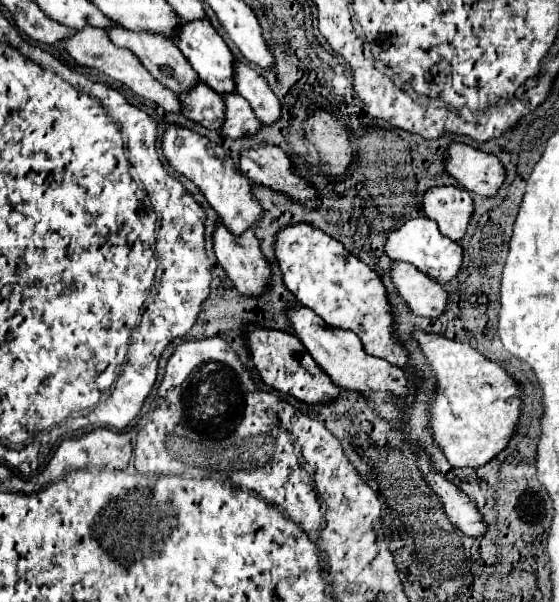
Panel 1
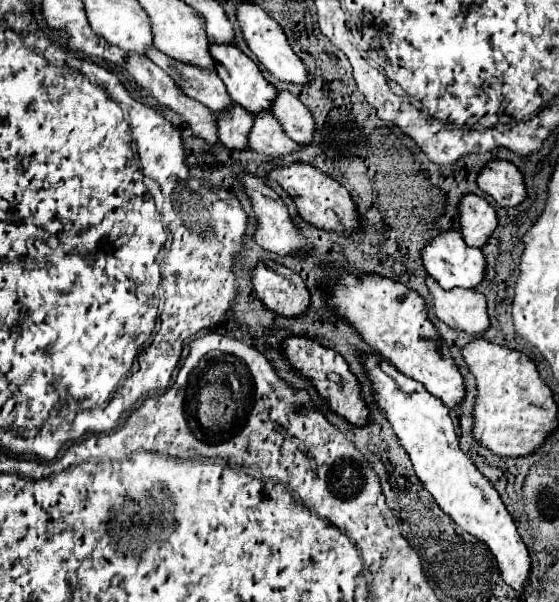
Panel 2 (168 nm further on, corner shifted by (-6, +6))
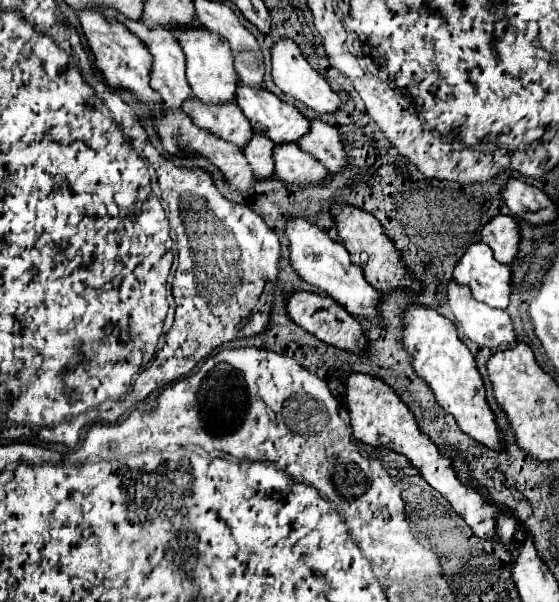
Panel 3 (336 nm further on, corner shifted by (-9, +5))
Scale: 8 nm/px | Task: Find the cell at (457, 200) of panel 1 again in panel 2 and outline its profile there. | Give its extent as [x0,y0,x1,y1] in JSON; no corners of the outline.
[460,199,498,247]

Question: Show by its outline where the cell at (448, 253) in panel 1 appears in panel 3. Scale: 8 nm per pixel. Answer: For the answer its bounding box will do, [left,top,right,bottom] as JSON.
[451,242,511,308]

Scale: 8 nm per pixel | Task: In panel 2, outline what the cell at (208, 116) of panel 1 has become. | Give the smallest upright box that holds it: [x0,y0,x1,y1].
[218,105,254,151]

